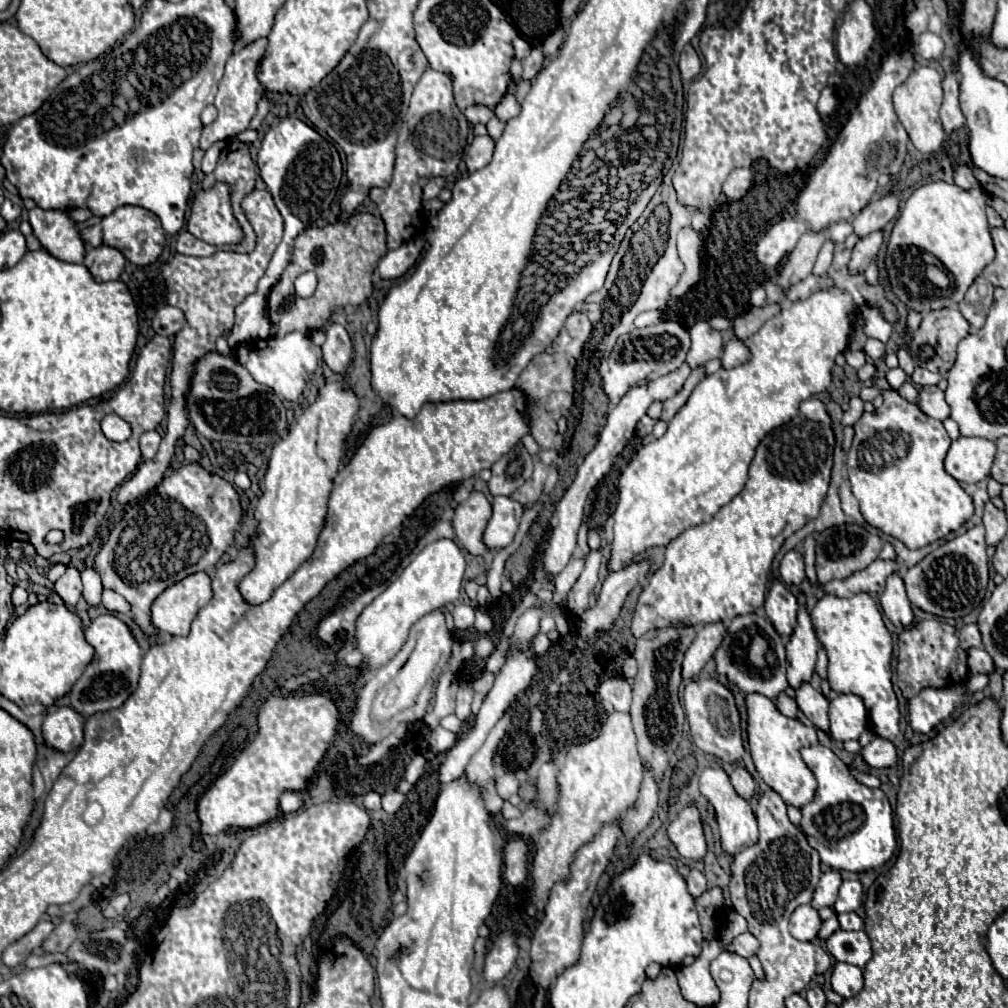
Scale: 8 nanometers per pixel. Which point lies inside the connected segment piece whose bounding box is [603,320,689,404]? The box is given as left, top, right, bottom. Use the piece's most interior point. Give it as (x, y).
(649, 352)

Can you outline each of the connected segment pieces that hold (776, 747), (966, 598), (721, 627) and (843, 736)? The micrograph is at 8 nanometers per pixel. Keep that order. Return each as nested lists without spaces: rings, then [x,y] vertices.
[[[747,694],[745,696],[747,706],[747,740],[749,740],[749,752],[753,758],[753,764],[757,768],[757,774],[763,778],[767,786],[771,786],[787,804],[793,804],[795,808],[805,806],[809,798],[813,798],[813,790],[817,790],[817,782],[813,782],[813,774],[809,774],[809,768],[805,762],[801,762],[799,750],[807,744],[817,744],[817,730],[811,724],[803,724],[797,718],[783,716],[773,700],[769,700],[763,694]]]
[[[973,526],[965,534],[941,544],[919,564],[905,572],[905,586],[911,604],[941,618],[963,618],[975,610],[987,590],[987,544],[985,528]]]
[[[715,622],[715,624],[705,624],[697,626],[697,636],[691,642],[689,650],[685,652],[683,666],[681,666],[681,678],[691,680],[699,674],[699,670],[707,664],[707,660],[713,656],[713,650],[721,644],[721,638],[725,636],[725,624]]]
[[[839,694],[829,702],[829,730],[835,740],[857,740],[867,724],[865,704],[855,694]]]

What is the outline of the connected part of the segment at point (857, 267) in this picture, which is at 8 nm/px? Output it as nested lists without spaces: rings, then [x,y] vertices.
[[[869,234],[869,238],[863,238],[855,244],[853,252],[851,252],[851,260],[849,260],[849,274],[863,274],[865,268],[869,266],[869,262],[877,256],[879,248],[883,242],[883,234]]]

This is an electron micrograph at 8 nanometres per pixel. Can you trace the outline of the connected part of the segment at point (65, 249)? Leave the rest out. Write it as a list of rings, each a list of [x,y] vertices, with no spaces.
[[[29,210],[29,222],[33,234],[55,258],[65,262],[83,262],[85,242],[77,224],[63,210]]]

